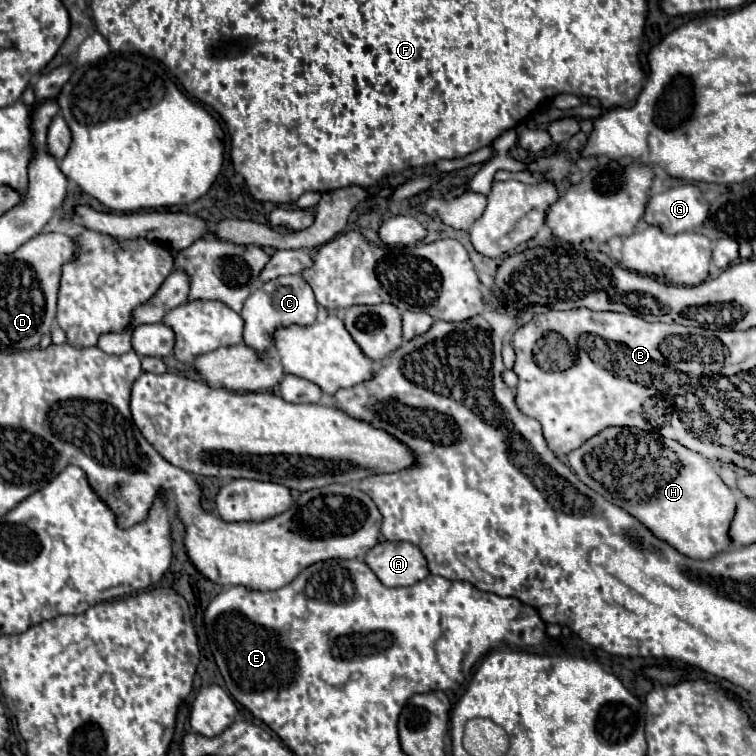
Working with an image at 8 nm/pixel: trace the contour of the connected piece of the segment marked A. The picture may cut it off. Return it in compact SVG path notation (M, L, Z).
M380 541L368 551L366 563L388 587L408 587L430 573L422 551L408 541Z

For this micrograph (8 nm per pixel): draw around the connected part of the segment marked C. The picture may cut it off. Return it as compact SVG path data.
M300 275L272 279L264 283L260 289L256 289L242 307L240 315L244 319L244 345L254 349L262 357L274 347L276 329L290 325L308 327L316 321L316 313L318 313L318 305L314 301L314 293Z

